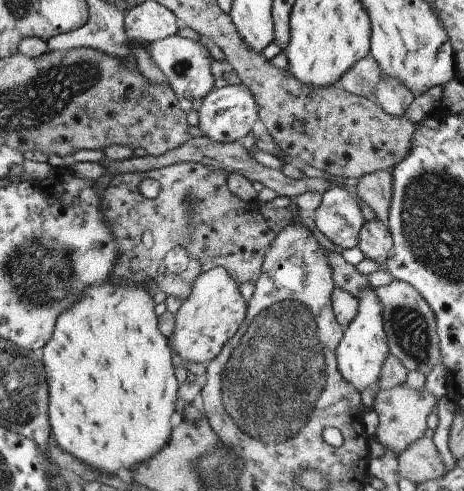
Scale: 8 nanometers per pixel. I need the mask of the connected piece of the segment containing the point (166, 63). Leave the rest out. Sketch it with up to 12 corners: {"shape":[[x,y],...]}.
{"shape":[[172,35],[148,44],[175,95],[192,101],[214,87],[199,41]]}

